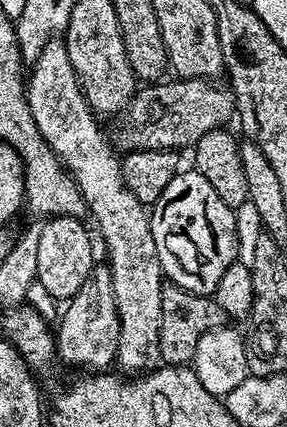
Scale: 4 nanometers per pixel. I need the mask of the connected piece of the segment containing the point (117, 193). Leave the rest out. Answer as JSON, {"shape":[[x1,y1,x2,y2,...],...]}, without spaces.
{"shape":[[57,40,47,43,30,70,33,71,27,74,27,97,31,116,35,116,35,124,45,143,75,179,90,215,93,214,99,222,105,238,112,290,120,318,116,361,133,374,154,370,162,363,159,325,162,323,165,277,151,235,150,213,146,205,126,187,122,161,115,156,110,139,105,139,104,132,97,127,98,119,85,99,64,44]]}

